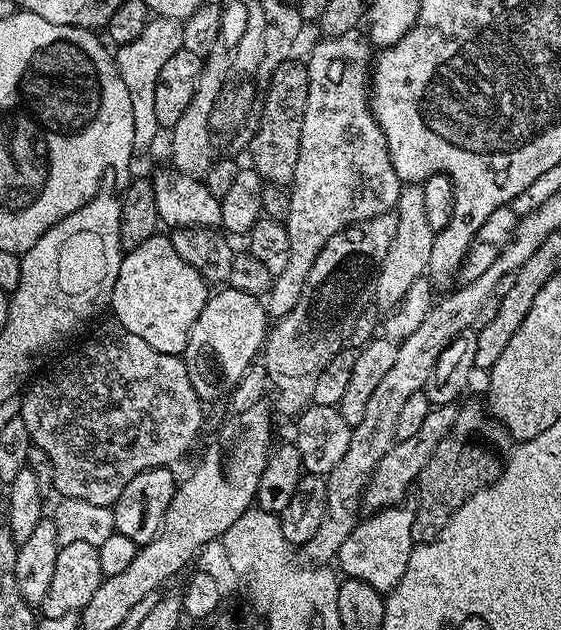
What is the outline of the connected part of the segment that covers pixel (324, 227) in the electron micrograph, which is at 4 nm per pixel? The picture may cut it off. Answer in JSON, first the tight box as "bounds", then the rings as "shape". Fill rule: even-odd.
{"bounds":[266,30,402,320],"shape":[[[359,30],[324,37],[321,40],[313,49],[312,56],[306,59],[308,100],[306,113],[302,117],[302,137],[294,177],[290,184],[292,196],[288,199],[288,219],[286,218],[290,233],[290,261],[286,261],[286,269],[282,269],[282,273],[274,276],[272,288],[266,296],[266,310],[273,320],[286,317],[286,313],[294,309],[306,285],[306,277],[310,277],[310,269],[326,241],[330,241],[334,233],[346,229],[352,223],[361,223],[370,217],[391,212],[396,206],[402,186],[402,181],[398,173],[394,173],[394,165],[390,161],[386,137],[372,112],[369,40]]]}

